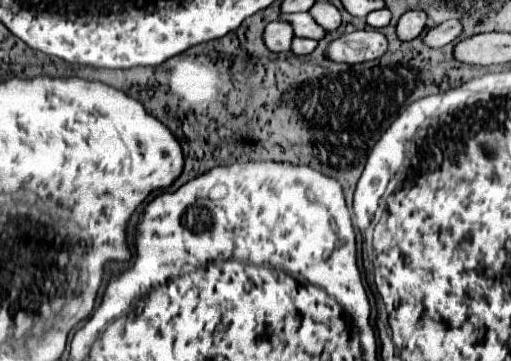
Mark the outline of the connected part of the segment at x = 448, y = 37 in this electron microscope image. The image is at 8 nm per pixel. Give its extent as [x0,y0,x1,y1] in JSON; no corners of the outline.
[423,21,461,47]

